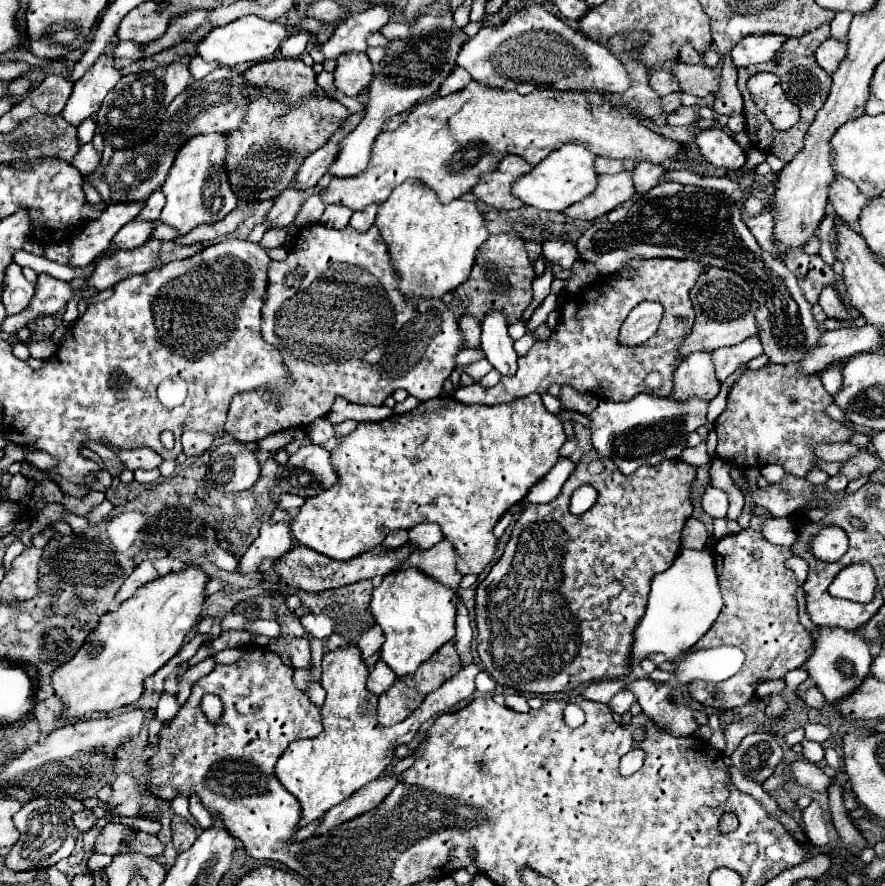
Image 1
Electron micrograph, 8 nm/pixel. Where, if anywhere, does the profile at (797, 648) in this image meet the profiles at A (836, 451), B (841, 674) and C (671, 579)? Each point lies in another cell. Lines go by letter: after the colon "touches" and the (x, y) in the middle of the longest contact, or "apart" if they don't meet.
A: apart
B: touches (812, 649)
C: touches (711, 628)

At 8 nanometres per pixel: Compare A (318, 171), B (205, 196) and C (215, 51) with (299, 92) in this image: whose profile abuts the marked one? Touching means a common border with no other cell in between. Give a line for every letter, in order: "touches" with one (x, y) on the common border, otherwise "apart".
A: touches (326, 143)
B: touches (226, 167)
C: touches (264, 60)

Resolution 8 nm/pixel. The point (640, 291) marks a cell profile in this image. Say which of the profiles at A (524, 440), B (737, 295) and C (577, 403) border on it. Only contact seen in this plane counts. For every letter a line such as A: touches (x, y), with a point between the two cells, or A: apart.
A: touches (494, 404)
B: touches (694, 317)
C: touches (580, 391)

